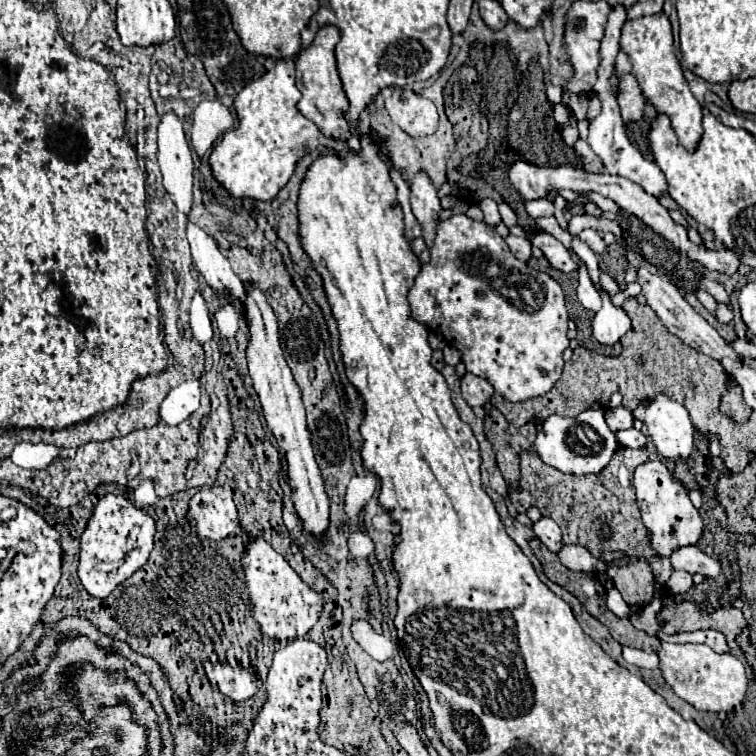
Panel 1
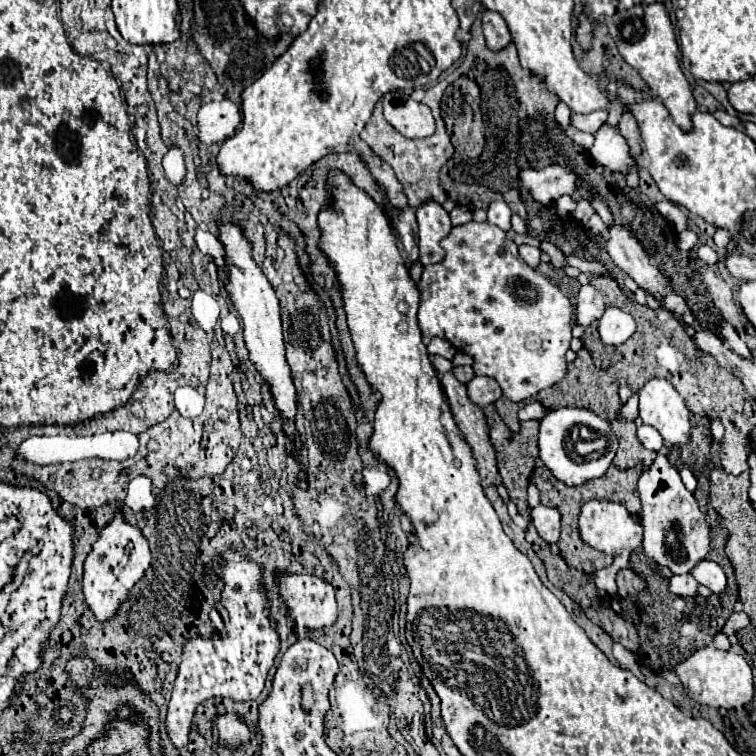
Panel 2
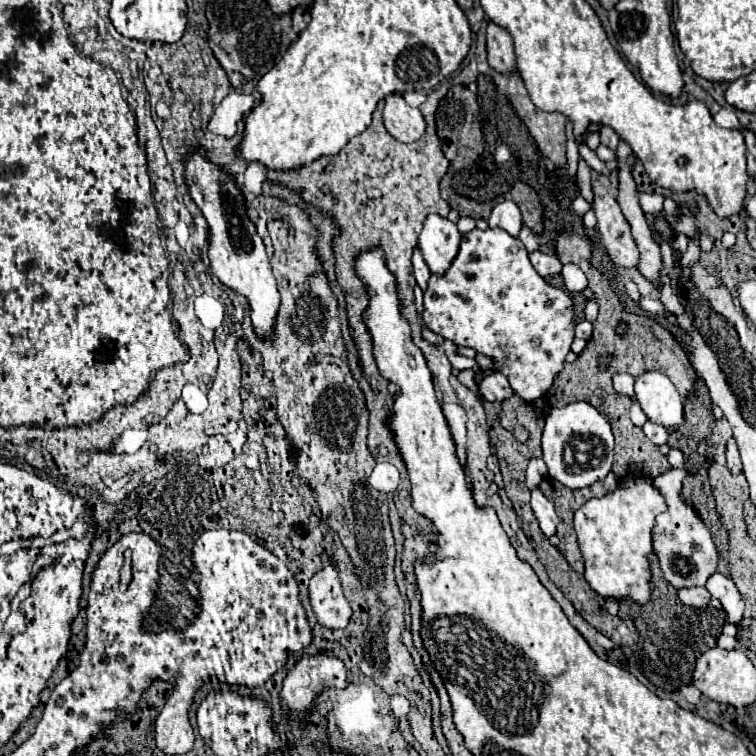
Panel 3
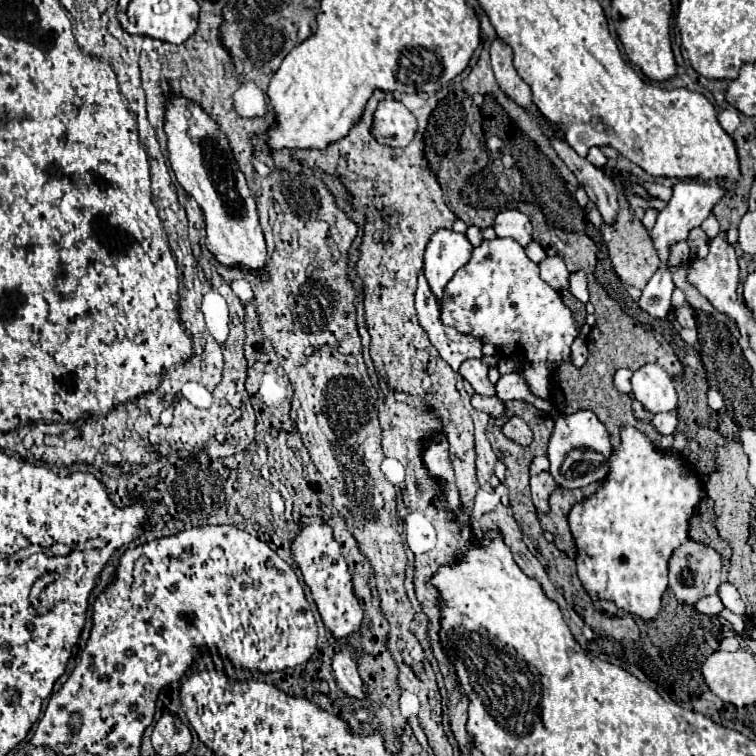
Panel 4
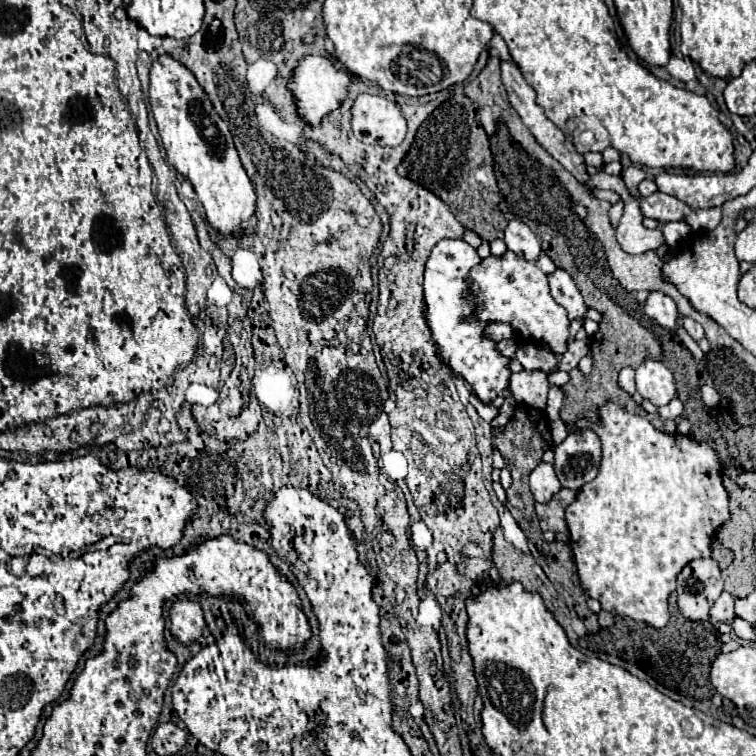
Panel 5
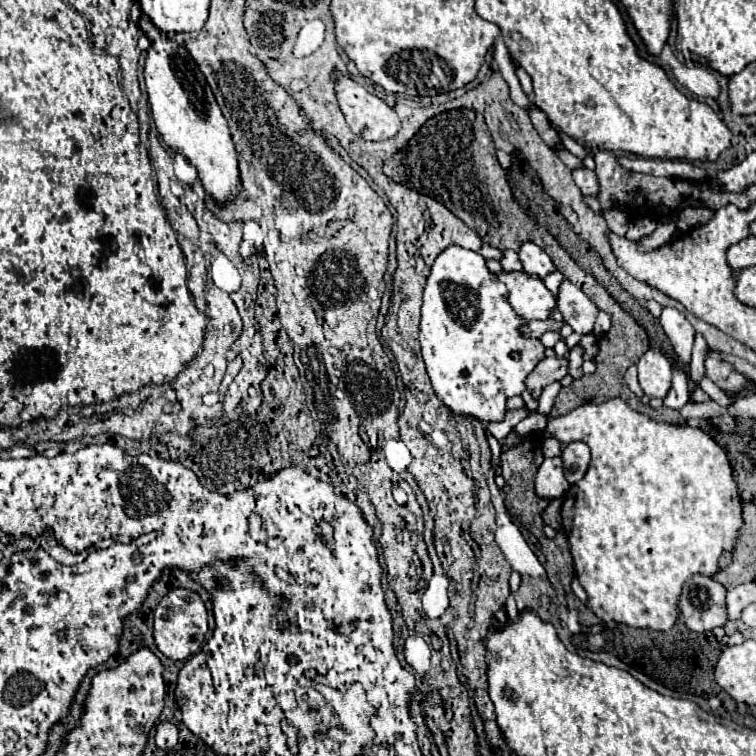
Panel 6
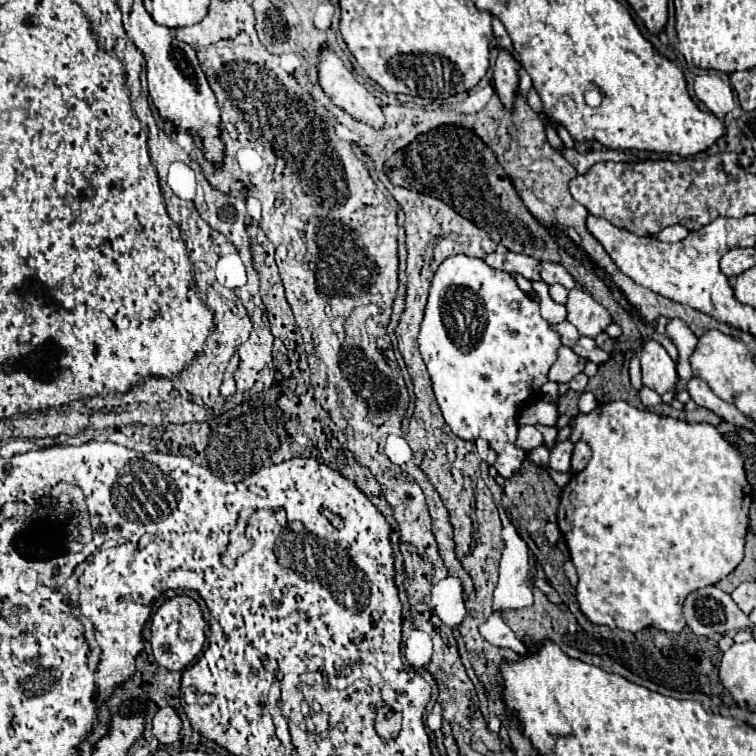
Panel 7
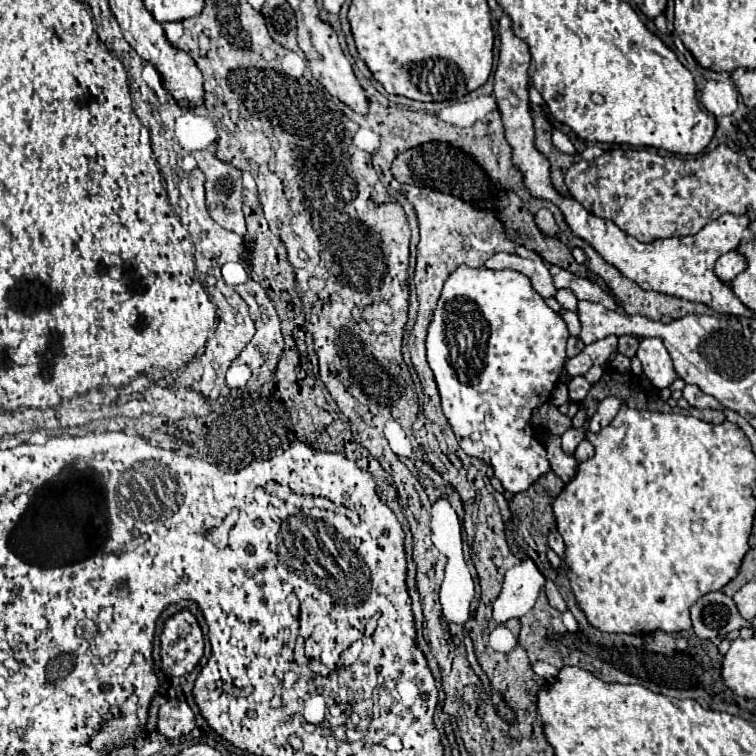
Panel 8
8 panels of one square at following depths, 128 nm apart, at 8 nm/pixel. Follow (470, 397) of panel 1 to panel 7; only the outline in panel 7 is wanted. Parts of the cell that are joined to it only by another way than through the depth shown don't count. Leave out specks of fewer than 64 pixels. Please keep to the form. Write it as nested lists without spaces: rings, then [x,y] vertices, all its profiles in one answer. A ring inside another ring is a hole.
[[[562,346],[558,350],[558,360],[552,364],[552,370],[548,372],[548,378],[552,382],[558,382],[558,384],[566,384],[570,382],[576,374],[580,374],[586,366],[586,358],[580,358],[578,354],[574,354],[570,348]]]

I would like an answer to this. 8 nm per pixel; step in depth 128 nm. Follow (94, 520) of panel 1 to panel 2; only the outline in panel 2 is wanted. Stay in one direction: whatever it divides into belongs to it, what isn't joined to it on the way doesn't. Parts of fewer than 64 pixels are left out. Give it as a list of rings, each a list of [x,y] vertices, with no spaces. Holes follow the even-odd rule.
[[[118,512],[114,516],[114,520],[102,530],[98,542],[94,542],[92,552],[88,554],[88,558],[84,562],[84,578],[82,578],[84,598],[86,598],[90,612],[94,614],[96,622],[104,624],[118,614],[120,606],[124,602],[128,602],[130,590],[144,576],[146,568],[150,566],[150,560],[152,560],[152,554],[150,554],[148,542],[142,536],[142,532],[138,528],[126,524],[122,520],[122,514]],[[122,558],[128,558],[126,566],[120,564]]]

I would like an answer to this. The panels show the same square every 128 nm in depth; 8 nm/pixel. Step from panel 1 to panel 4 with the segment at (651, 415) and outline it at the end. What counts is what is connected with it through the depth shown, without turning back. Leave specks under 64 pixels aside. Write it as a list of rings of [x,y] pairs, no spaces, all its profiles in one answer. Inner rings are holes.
[[[646,364],[634,372],[632,392],[652,414],[670,412],[678,404],[672,378],[656,364]]]

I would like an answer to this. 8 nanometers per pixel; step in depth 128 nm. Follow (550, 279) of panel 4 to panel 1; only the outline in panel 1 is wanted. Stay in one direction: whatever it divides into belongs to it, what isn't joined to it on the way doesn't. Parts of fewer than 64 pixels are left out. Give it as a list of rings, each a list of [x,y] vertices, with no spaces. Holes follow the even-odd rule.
[[[508,236],[506,238],[506,244],[510,246],[510,250],[512,250],[512,254],[518,258],[518,260],[522,260],[522,262],[528,262],[530,258],[532,258],[532,246],[530,246],[530,242],[526,240],[526,238],[518,238],[518,236]]]

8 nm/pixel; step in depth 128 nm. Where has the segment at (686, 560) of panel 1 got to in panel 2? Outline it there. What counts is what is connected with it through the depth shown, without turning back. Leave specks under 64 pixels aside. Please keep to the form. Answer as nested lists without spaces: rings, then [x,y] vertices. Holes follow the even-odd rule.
[[[710,560],[700,562],[700,566],[696,566],[696,570],[692,570],[692,576],[706,588],[710,588],[714,594],[724,594],[726,592],[726,574],[724,570]]]

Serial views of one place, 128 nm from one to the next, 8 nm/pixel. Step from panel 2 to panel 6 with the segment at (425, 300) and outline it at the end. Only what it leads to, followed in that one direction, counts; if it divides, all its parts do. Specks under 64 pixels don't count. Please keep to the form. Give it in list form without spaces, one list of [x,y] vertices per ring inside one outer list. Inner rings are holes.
[[[522,272],[498,274],[498,278],[508,286],[508,302],[526,320],[546,320],[556,306],[556,298],[536,276]]]

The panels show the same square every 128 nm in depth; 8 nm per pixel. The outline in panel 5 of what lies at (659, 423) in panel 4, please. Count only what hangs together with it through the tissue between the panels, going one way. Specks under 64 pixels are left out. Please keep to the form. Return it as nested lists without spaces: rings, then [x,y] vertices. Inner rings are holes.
[[[674,396],[666,406],[658,408],[658,414],[662,418],[678,418],[682,414],[682,410],[684,410],[684,402],[678,396]]]

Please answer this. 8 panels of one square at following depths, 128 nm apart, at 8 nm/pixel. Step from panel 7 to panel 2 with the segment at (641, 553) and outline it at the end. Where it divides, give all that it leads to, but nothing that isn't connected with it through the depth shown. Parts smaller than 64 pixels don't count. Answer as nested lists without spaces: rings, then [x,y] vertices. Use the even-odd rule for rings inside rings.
[[[590,500],[582,506],[580,510],[580,518],[578,518],[578,530],[580,530],[580,536],[582,540],[604,552],[604,554],[610,554],[614,558],[614,562],[606,568],[606,570],[598,570],[594,574],[594,584],[598,590],[610,594],[610,596],[616,596],[618,588],[616,588],[616,574],[618,570],[622,568],[630,568],[630,554],[642,544],[642,538],[644,538],[644,526],[642,522],[632,516],[628,512],[628,508],[620,502],[608,502],[608,500]]]

